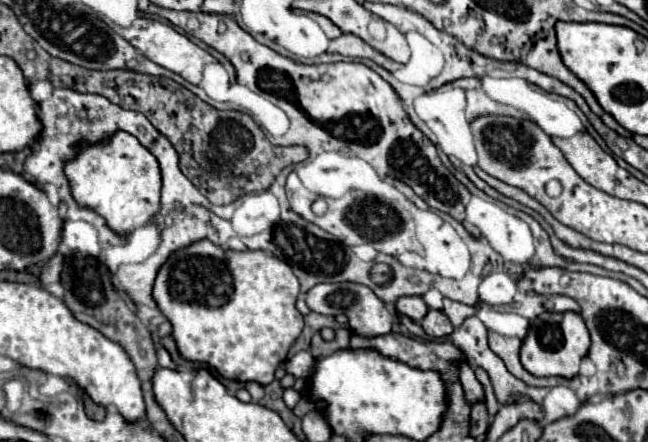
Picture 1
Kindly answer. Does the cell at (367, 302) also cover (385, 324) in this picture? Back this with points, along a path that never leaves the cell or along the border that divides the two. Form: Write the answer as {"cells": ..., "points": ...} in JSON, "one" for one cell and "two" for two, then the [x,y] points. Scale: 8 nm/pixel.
{"cells":"one","points":[[380,322]]}

